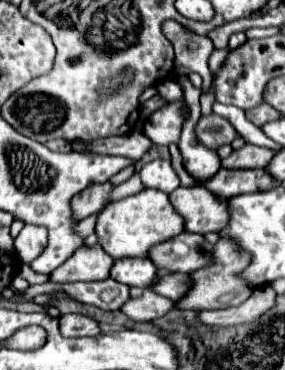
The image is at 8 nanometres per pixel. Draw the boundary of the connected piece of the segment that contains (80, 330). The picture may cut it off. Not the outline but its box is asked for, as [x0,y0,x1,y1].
[59,314,99,338]

